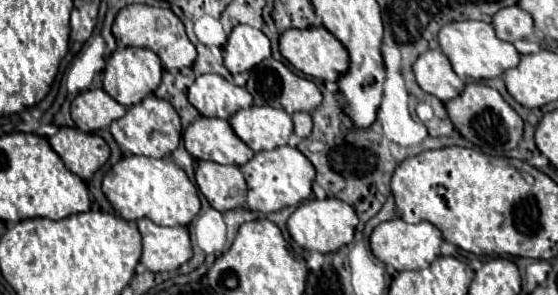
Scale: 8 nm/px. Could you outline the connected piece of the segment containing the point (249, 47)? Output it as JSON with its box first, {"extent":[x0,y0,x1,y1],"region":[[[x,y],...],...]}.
{"extent":[223,25,271,75],"region":[[[237,25],[223,47],[225,67],[229,69],[231,75],[249,71],[269,57],[271,41],[259,29],[249,25]]]}

